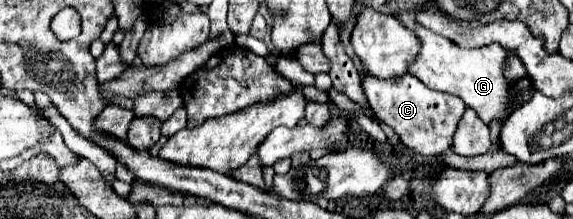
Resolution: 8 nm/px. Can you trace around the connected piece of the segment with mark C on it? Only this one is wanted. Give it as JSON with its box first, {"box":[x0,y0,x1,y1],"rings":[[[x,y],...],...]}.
{"box":[362,73,466,155],"rings":[[[406,73],[400,79],[376,79],[374,75],[366,75],[362,79],[362,89],[368,97],[370,107],[374,109],[376,117],[388,123],[404,145],[414,149],[422,155],[440,155],[452,147],[452,135],[456,125],[466,109],[462,99],[456,95],[444,95],[440,91],[432,91],[420,83],[414,75]]]}

